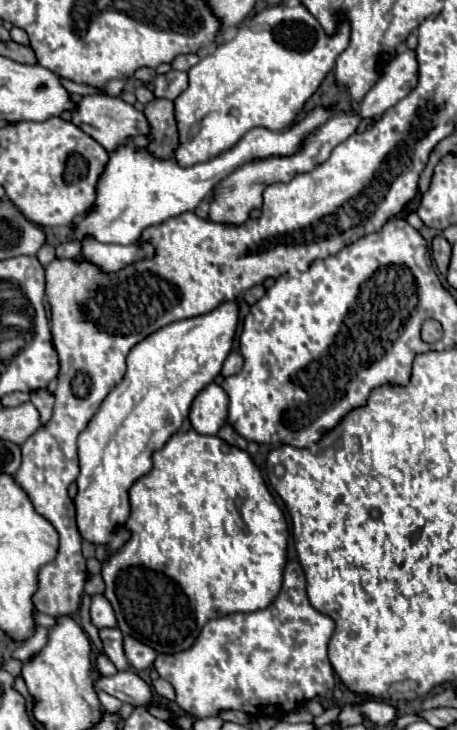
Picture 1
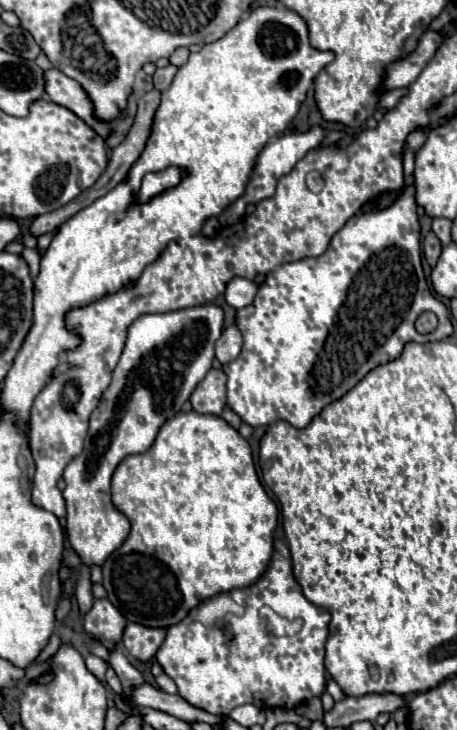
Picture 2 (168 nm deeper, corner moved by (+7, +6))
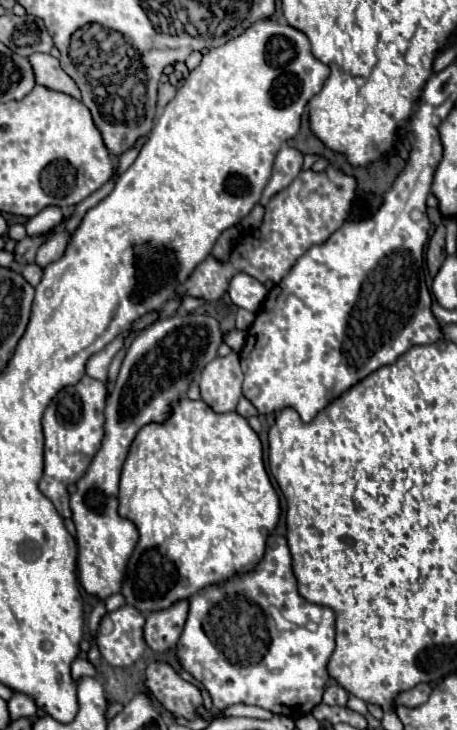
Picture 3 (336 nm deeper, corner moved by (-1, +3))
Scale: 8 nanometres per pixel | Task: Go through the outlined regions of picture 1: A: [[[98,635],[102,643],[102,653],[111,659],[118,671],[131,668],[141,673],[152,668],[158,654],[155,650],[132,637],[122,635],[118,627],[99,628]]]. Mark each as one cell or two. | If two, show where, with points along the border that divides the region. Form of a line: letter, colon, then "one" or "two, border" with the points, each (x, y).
A: two, border (125, 636), (122, 640), (122, 647), (129, 667)

